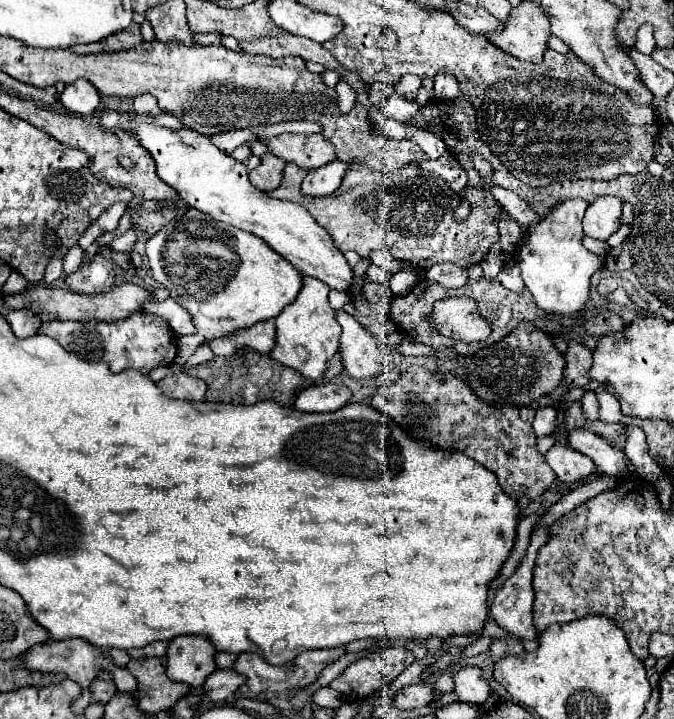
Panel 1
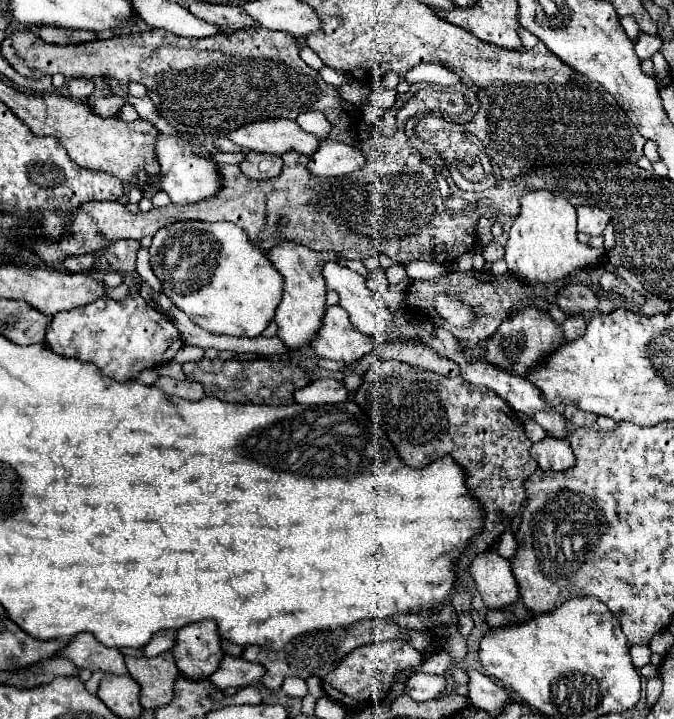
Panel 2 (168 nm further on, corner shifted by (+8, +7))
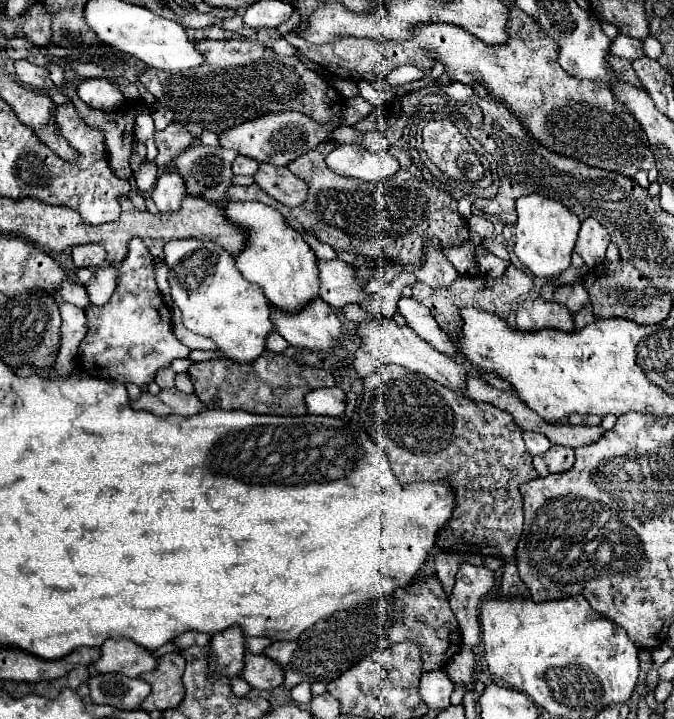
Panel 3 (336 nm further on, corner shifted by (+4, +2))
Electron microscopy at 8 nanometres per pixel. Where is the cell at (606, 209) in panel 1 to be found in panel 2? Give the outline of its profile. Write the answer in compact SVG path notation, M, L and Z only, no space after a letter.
M578 206L578 232L588 236L602 236L604 228L610 222L610 216L594 206Z

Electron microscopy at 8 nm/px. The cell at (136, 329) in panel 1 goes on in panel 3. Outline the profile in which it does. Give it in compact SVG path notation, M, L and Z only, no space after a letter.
M132 239L130 241L130 251L126 259L118 267L118 289L110 297L108 303L104 305L88 305L86 309L86 319L88 319L88 333L82 339L78 347L78 369L84 375L92 377L102 377L102 379L112 379L118 383L136 383L138 387L150 385L154 381L154 375L162 367L170 367L174 359L186 357L186 345L182 345L170 327L170 309L166 307L156 281L154 281L154 269L152 269L152 259L150 251L146 251L146 245L142 239Z

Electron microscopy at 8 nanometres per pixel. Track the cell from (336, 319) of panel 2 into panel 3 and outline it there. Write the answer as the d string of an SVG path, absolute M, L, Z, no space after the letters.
M314 299L300 313L284 315L282 311L272 309L272 319L278 333L294 347L326 351L342 341L340 319L322 299Z

